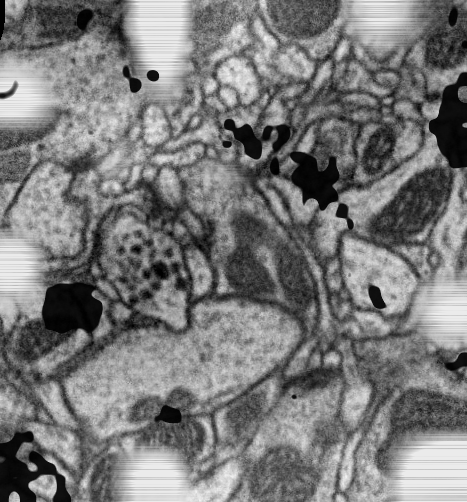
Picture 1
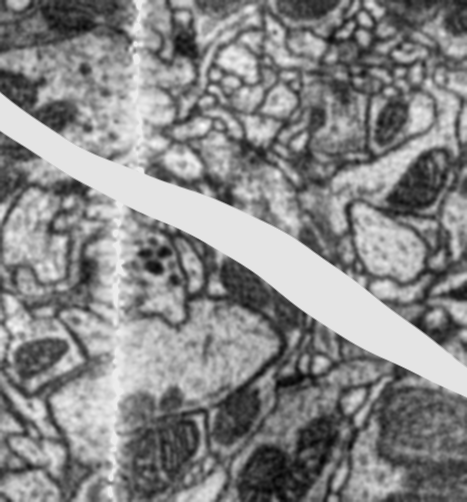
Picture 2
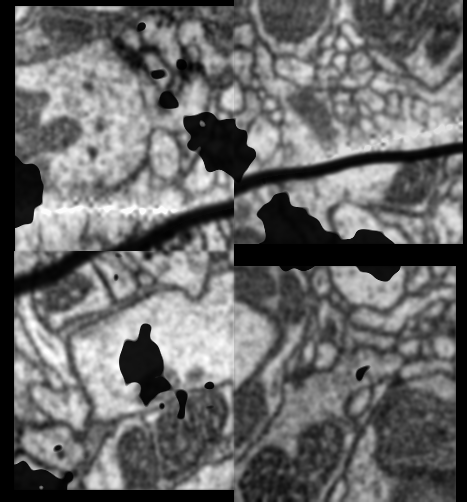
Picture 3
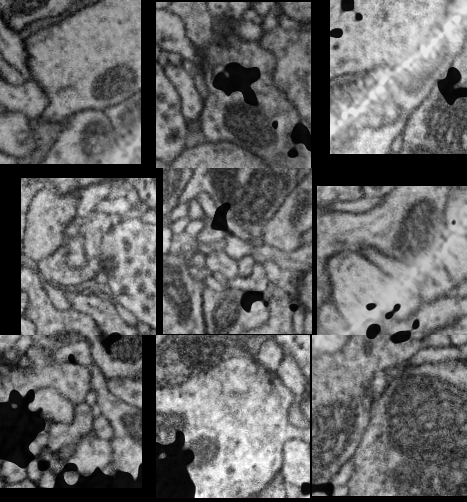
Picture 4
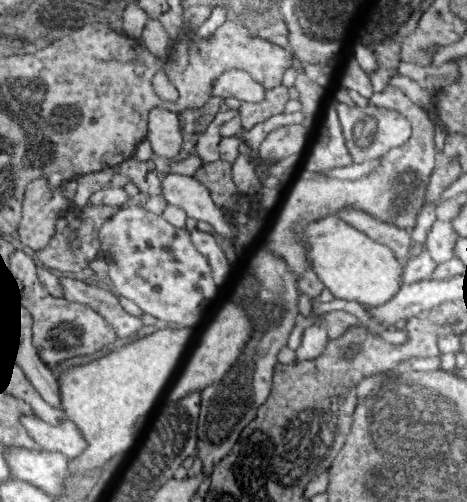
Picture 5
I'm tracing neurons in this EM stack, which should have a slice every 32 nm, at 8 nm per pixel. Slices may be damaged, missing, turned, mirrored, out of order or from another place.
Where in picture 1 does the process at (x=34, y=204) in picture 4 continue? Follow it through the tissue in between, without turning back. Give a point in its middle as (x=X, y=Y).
(x=44, y=214)

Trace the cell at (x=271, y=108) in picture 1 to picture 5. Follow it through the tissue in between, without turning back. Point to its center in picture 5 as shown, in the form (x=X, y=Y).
(x=285, y=141)

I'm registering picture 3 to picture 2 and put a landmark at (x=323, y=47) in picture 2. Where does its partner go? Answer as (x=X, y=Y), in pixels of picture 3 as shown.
(x=306, y=73)

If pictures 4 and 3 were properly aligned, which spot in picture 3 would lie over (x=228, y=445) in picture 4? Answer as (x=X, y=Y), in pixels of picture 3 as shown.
(x=91, y=127)

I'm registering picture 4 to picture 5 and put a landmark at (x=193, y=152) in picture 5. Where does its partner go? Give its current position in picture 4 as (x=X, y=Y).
(x=0, y=471)

